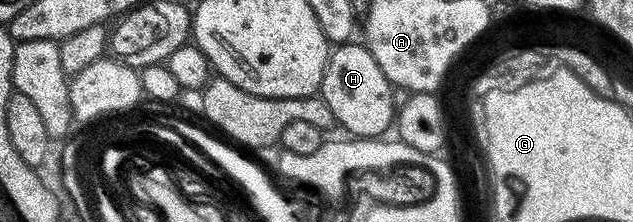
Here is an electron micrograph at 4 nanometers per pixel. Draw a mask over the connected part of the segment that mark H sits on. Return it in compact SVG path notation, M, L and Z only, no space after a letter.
M347 43L339 45L326 60L326 70L322 72L320 96L322 101L332 111L335 122L347 129L347 134L358 139L378 139L383 136L386 128L396 121L395 86L380 71L380 63L365 44Z

